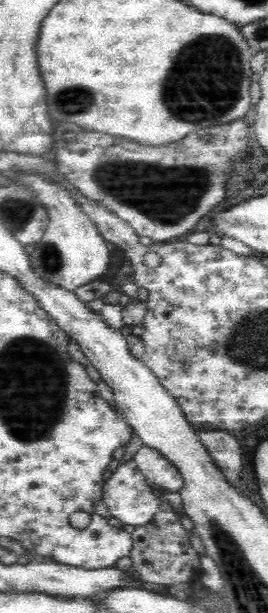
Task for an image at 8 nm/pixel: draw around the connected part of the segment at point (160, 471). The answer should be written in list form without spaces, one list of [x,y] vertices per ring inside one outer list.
[[[143,445],[134,454],[133,461],[153,487],[171,492],[183,488],[184,481],[179,471],[159,450]]]

